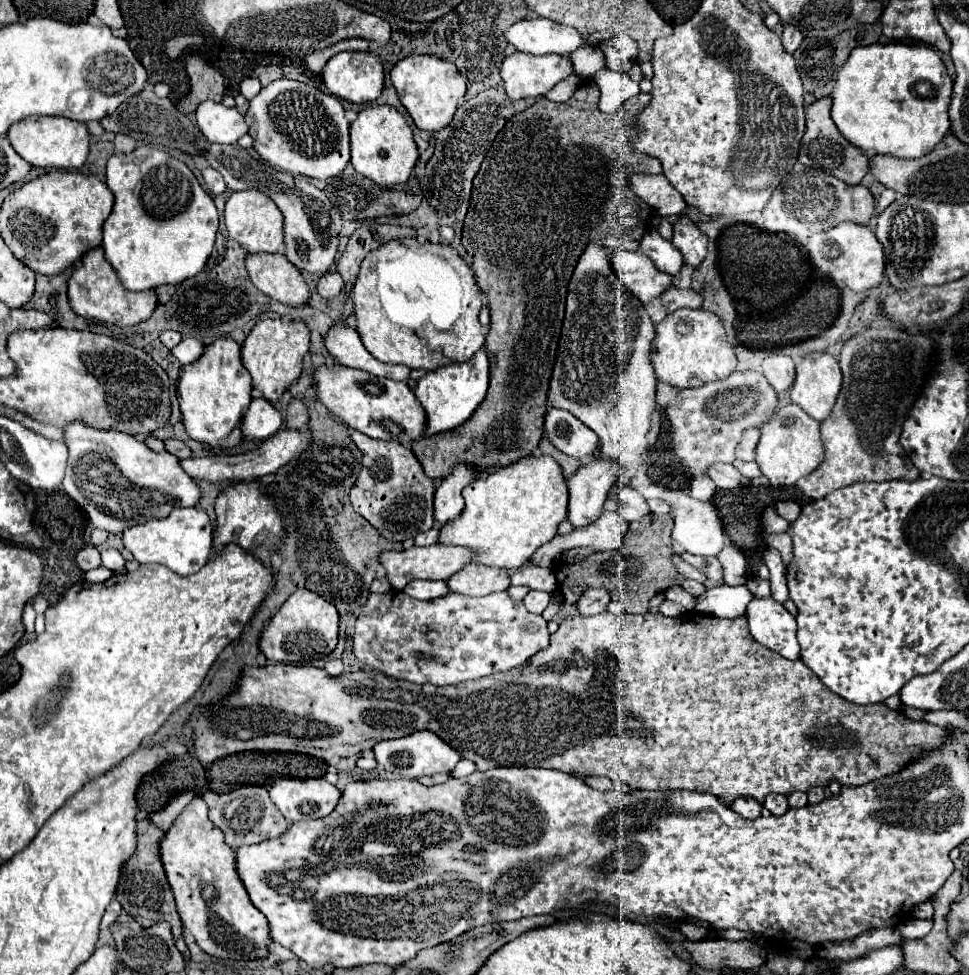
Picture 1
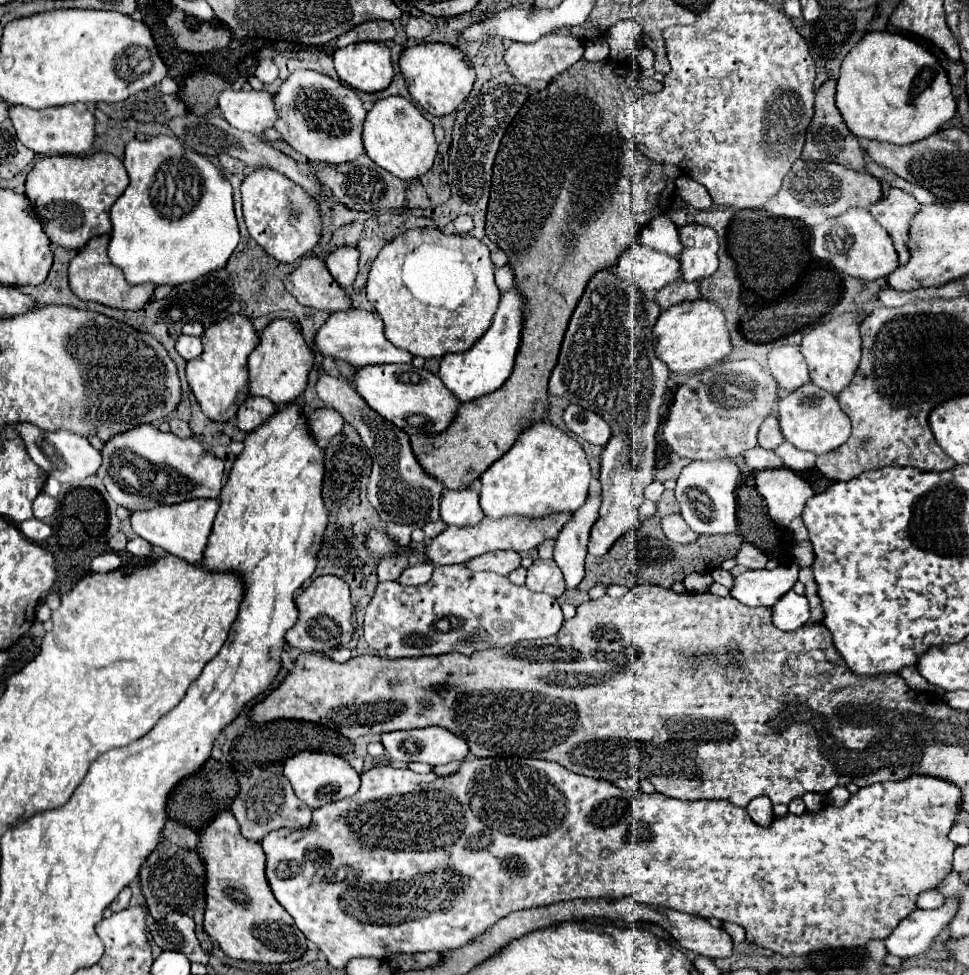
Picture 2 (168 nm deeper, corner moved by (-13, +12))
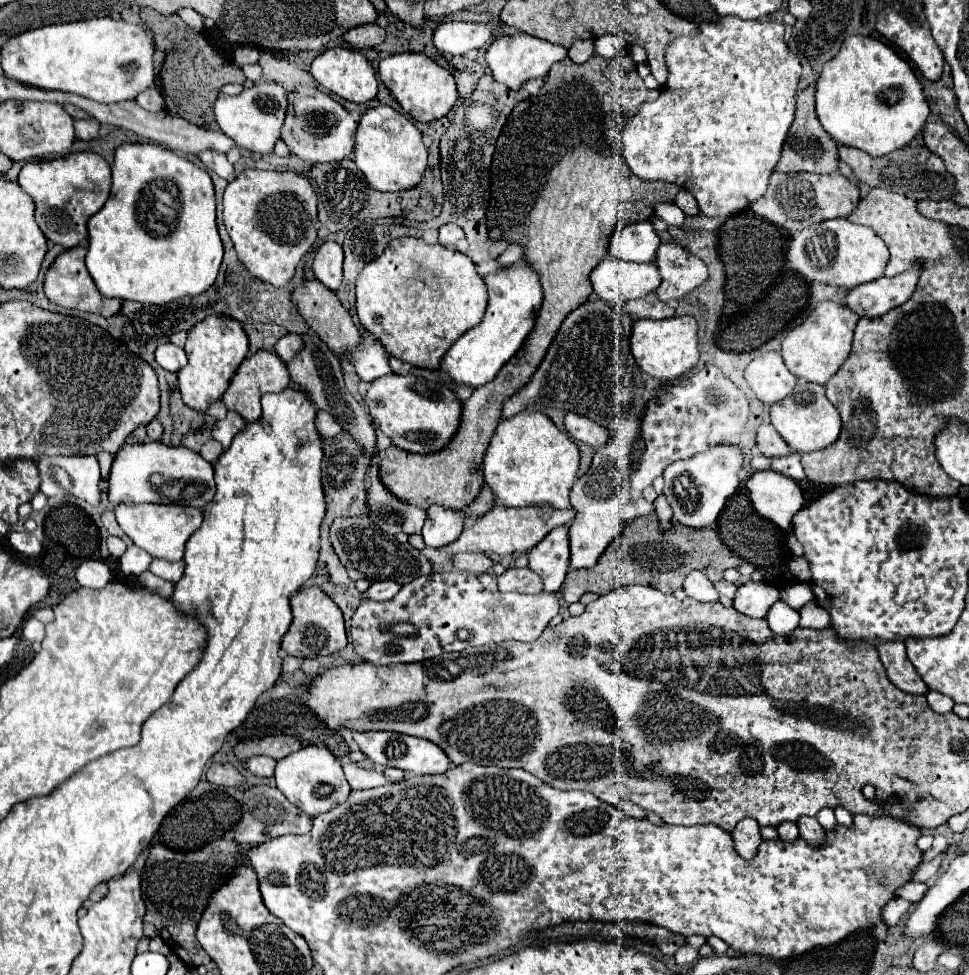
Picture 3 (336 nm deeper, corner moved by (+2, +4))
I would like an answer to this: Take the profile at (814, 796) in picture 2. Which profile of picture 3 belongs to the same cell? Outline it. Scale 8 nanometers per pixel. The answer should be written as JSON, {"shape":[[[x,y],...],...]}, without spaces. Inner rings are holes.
{"shape":[[[801,816],[799,820],[799,836],[811,846],[811,848],[819,848],[825,842],[825,830],[823,826],[809,816]]]}

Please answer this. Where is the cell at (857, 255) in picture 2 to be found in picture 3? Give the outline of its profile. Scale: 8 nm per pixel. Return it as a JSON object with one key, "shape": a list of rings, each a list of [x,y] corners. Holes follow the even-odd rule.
{"shape":[[[833,218],[797,232],[789,244],[787,260],[807,282],[823,282],[851,290],[883,276],[889,262],[889,250],[871,228],[857,226],[847,218]]]}

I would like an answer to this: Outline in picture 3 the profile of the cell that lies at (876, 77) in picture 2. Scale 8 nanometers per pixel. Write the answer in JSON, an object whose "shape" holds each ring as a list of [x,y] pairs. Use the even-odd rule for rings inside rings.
{"shape":[[[849,36],[837,56],[823,66],[815,106],[821,126],[837,144],[859,148],[871,156],[907,146],[929,116],[923,88],[909,64],[893,48],[869,36]]]}

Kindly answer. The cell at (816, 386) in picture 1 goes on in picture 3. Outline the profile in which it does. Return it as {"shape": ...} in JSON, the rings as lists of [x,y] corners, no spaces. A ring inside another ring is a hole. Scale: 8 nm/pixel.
{"shape":[[[819,302],[807,316],[807,320],[799,326],[795,326],[783,340],[781,356],[789,368],[799,378],[805,378],[815,384],[825,384],[839,366],[847,360],[851,352],[851,340],[853,330],[859,322],[859,316],[855,312],[849,312],[843,304],[837,302]]]}

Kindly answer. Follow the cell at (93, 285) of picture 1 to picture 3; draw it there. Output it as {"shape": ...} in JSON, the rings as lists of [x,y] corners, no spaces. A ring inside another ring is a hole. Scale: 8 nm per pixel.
{"shape":[[[75,246],[75,248],[69,248],[65,250],[63,254],[59,254],[55,258],[55,262],[51,264],[51,268],[47,270],[45,274],[45,294],[47,298],[53,302],[53,304],[59,304],[63,308],[77,308],[81,312],[97,312],[105,318],[113,316],[119,312],[121,308],[121,300],[113,300],[113,298],[101,298],[95,284],[93,284],[93,278],[89,276],[87,268],[85,268],[85,248],[83,246]]]}

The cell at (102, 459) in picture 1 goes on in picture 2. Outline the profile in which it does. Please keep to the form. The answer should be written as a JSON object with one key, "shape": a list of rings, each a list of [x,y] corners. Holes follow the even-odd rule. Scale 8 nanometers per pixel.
{"shape":[[[140,424],[112,436],[100,454],[102,466],[98,468],[96,478],[110,498],[130,512],[150,510],[160,504],[180,504],[192,498],[218,498],[222,490],[222,460],[204,450],[194,438],[182,440],[160,432],[152,424]]]}

